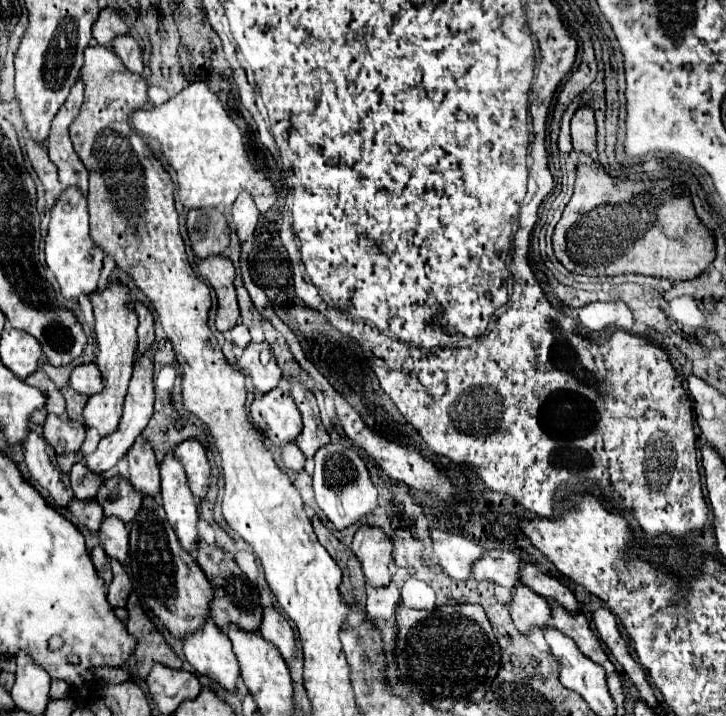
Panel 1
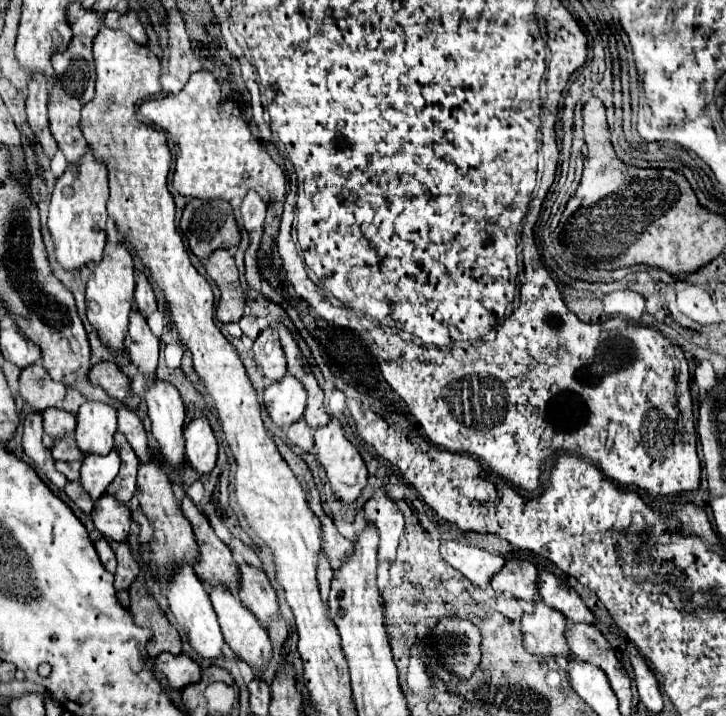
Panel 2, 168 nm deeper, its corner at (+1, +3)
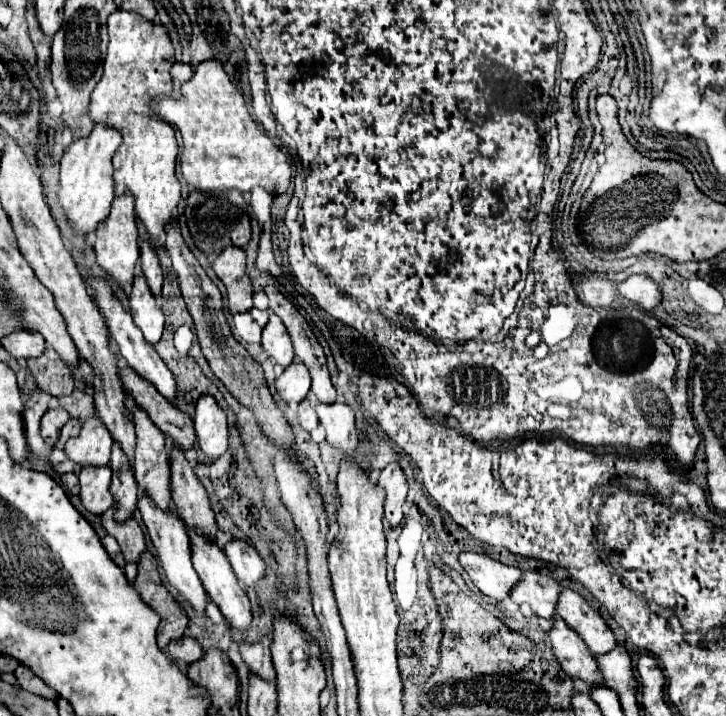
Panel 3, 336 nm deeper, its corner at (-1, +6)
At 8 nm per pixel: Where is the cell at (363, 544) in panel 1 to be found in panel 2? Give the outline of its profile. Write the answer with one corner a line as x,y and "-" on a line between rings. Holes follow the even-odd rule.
378,489
366,501
364,511
366,511
366,521
374,523
380,533
378,557
386,559
386,561
394,561
400,533
404,533
404,517
402,517
398,505
386,495
384,489

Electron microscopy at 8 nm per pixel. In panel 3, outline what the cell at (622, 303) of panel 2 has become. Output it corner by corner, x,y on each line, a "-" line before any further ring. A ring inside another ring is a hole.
640,274
640,276
630,276
630,278
626,278
624,282
620,282
620,284
618,284
618,294
620,294
624,300
640,306
640,308
646,310
646,312
652,310
654,306
658,306
660,300
662,300
662,294
660,294
658,284
654,284
654,282
652,282
648,276
644,276
644,274

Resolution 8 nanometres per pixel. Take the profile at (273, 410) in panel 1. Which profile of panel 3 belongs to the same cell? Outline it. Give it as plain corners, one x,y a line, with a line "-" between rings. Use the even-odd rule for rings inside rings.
292,362
282,376
276,378
276,392
286,404
302,402
310,392
310,372
306,366
302,366
302,362

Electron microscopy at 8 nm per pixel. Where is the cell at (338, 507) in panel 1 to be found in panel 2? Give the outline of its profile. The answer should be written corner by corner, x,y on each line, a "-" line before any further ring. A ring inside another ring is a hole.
330,419
328,425
322,425
320,429
316,429
314,433
314,453
316,453
316,459
320,465
324,465
326,469
326,475
328,475
328,481
332,485
332,489
340,495
340,499
344,503
352,503
362,487
366,485
368,481
368,471
366,471
366,465
358,453
358,449
346,439
344,435
344,429
342,429
342,423
338,419

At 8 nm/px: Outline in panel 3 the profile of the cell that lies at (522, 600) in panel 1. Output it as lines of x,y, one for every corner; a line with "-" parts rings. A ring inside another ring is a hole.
554,618
546,638
552,644
552,654
568,676
582,678
592,686
598,684
598,664
578,632
574,632
562,618

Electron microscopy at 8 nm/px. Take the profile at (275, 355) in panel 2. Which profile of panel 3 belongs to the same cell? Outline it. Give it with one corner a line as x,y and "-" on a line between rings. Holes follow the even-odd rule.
276,314
270,316
270,320
262,332
262,348
282,368
286,368
294,362
294,348
292,348
290,336
288,336
288,330

